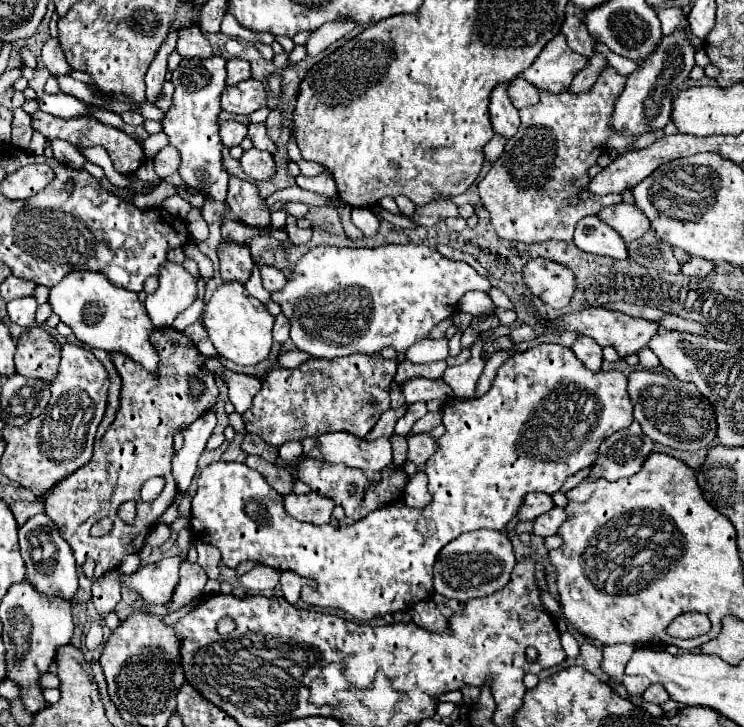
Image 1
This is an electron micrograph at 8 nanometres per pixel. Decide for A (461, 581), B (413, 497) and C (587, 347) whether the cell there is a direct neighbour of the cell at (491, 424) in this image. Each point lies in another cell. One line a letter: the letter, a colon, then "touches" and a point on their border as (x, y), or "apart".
A: touches (452, 540)
B: touches (427, 490)
C: touches (583, 362)

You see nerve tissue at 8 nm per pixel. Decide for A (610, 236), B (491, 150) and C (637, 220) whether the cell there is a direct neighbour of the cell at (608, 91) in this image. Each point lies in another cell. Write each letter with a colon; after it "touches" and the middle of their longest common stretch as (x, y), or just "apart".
A: touches (579, 221)
B: touches (501, 153)
C: touches (609, 205)

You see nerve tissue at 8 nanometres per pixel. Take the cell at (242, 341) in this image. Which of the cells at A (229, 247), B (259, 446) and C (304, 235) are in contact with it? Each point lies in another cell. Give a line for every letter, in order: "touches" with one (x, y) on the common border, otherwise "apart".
A: touches (233, 280)
B: apart
C: apart

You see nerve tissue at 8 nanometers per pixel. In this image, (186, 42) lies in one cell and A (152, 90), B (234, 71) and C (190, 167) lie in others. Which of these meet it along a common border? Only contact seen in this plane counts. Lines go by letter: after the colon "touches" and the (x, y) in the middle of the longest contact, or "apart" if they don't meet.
A: touches (177, 38)
B: apart
C: touches (198, 58)

